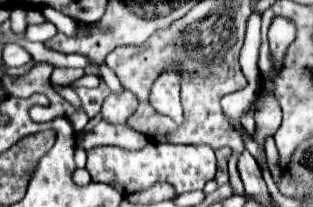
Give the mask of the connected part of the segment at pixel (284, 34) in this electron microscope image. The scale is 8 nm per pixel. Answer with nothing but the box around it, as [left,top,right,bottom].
[269,18,297,72]

